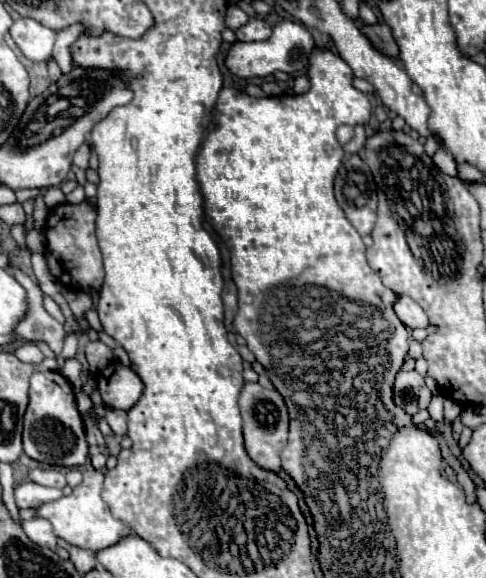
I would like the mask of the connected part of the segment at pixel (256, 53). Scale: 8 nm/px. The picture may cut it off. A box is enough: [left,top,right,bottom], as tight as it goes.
[225,20,315,78]

